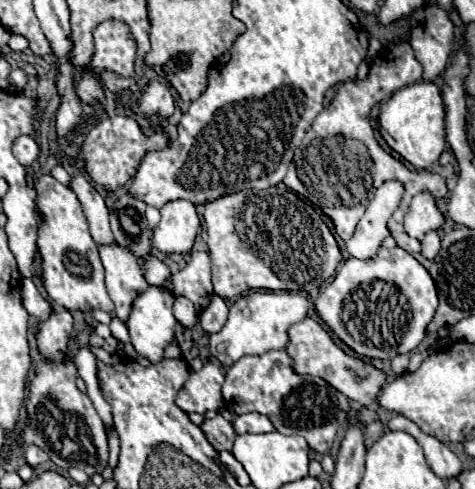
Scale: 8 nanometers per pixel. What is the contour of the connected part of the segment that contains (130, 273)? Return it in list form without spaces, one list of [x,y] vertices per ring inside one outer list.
[[[100,245],[100,257],[106,269],[108,295],[116,305],[114,315],[126,323],[132,309],[132,301],[144,289],[148,289],[140,259],[120,245]]]

